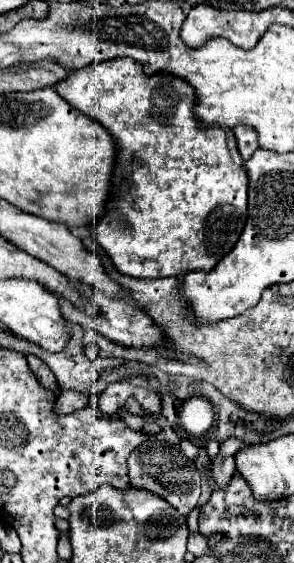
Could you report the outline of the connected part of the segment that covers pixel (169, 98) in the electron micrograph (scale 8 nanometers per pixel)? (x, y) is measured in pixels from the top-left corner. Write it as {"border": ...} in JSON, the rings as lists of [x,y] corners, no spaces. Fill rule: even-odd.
{"border":[[[110,59],[110,61],[100,61],[82,69],[72,71],[64,81],[56,83],[56,93],[60,97],[64,97],[74,109],[80,109],[84,115],[96,119],[100,125],[104,125],[114,143],[116,143],[116,173],[120,177],[126,177],[130,181],[130,187],[126,191],[126,195],[122,199],[108,199],[104,205],[104,215],[100,215],[100,219],[94,225],[94,239],[102,245],[102,249],[106,251],[106,255],[112,259],[114,267],[122,273],[122,275],[132,275],[136,279],[162,279],[162,277],[176,277],[176,275],[184,275],[190,271],[212,271],[216,267],[216,263],[226,257],[232,247],[236,245],[244,225],[246,225],[246,199],[248,199],[248,177],[246,171],[242,169],[242,157],[238,155],[236,149],[236,139],[232,129],[220,129],[220,127],[208,127],[208,125],[200,125],[194,115],[192,115],[192,105],[194,105],[194,89],[172,75],[160,73],[160,75],[144,75],[142,65],[136,63],[134,59]]]}

